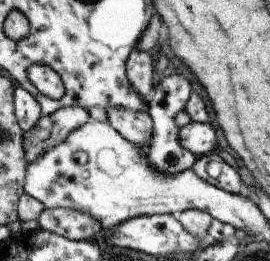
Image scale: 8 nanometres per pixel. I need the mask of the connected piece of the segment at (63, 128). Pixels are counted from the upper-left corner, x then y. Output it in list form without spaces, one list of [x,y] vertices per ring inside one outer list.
[[[80,106],[63,107],[50,115],[43,115],[31,130],[23,132],[27,165],[64,141],[72,131],[90,119],[88,111]]]

